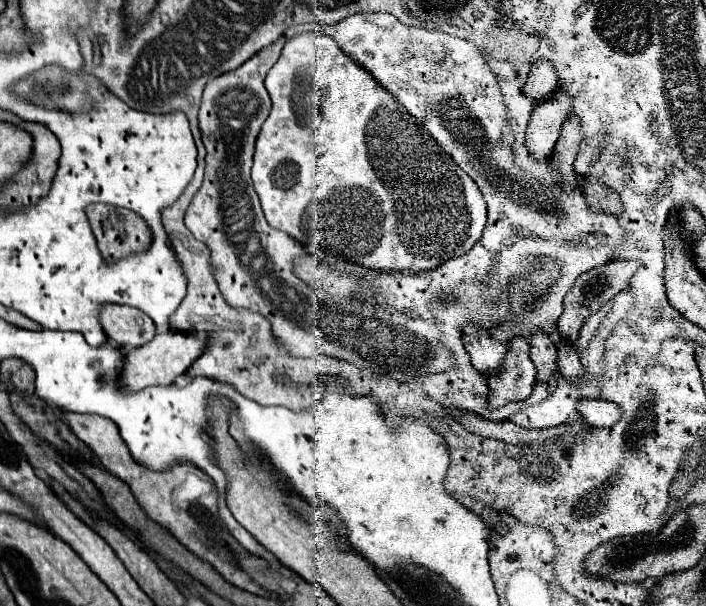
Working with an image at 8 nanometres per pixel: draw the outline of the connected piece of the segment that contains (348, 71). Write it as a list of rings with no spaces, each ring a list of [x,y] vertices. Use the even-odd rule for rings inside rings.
[[[299,33],[299,35],[293,35],[291,39],[287,39],[281,49],[281,57],[277,59],[277,63],[269,69],[269,73],[265,77],[265,89],[269,93],[273,107],[271,107],[271,113],[269,113],[267,121],[263,123],[261,133],[257,135],[257,141],[255,141],[251,179],[253,179],[253,187],[259,195],[263,213],[265,213],[265,217],[271,219],[271,227],[285,231],[301,245],[313,243],[313,245],[321,247],[321,255],[329,255],[329,257],[333,255],[341,261],[361,265],[361,267],[367,267],[373,271],[387,271],[387,273],[389,271],[421,273],[425,269],[435,269],[435,265],[443,265],[447,259],[453,259],[453,257],[469,251],[473,247],[473,243],[479,241],[483,227],[487,223],[487,205],[481,197],[481,191],[473,183],[473,179],[469,179],[469,175],[455,165],[455,161],[437,145],[437,141],[425,131],[425,127],[413,115],[409,115],[409,111],[403,109],[403,105],[393,97],[393,93],[389,93],[385,87],[377,85],[375,77],[367,69],[353,63],[351,57],[345,57],[345,53],[339,49],[339,45],[335,41],[331,41],[327,35]],[[477,201],[483,203],[481,209],[479,209]]]

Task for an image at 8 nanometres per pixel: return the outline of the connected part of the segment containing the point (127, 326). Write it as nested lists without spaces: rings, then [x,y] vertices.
[[[105,305],[101,323],[107,337],[119,347],[141,347],[155,337],[155,323],[133,307]]]

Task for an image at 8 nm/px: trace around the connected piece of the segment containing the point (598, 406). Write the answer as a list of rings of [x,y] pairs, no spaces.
[[[583,399],[577,405],[581,417],[593,427],[611,427],[621,419],[621,407],[603,399]]]

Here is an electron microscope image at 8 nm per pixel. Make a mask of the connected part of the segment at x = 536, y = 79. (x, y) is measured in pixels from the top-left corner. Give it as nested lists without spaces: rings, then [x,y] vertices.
[[[537,61],[529,71],[529,79],[525,83],[525,95],[541,101],[541,97],[547,97],[549,93],[553,93],[553,89],[557,89],[557,79],[559,77],[551,61],[541,63]]]

